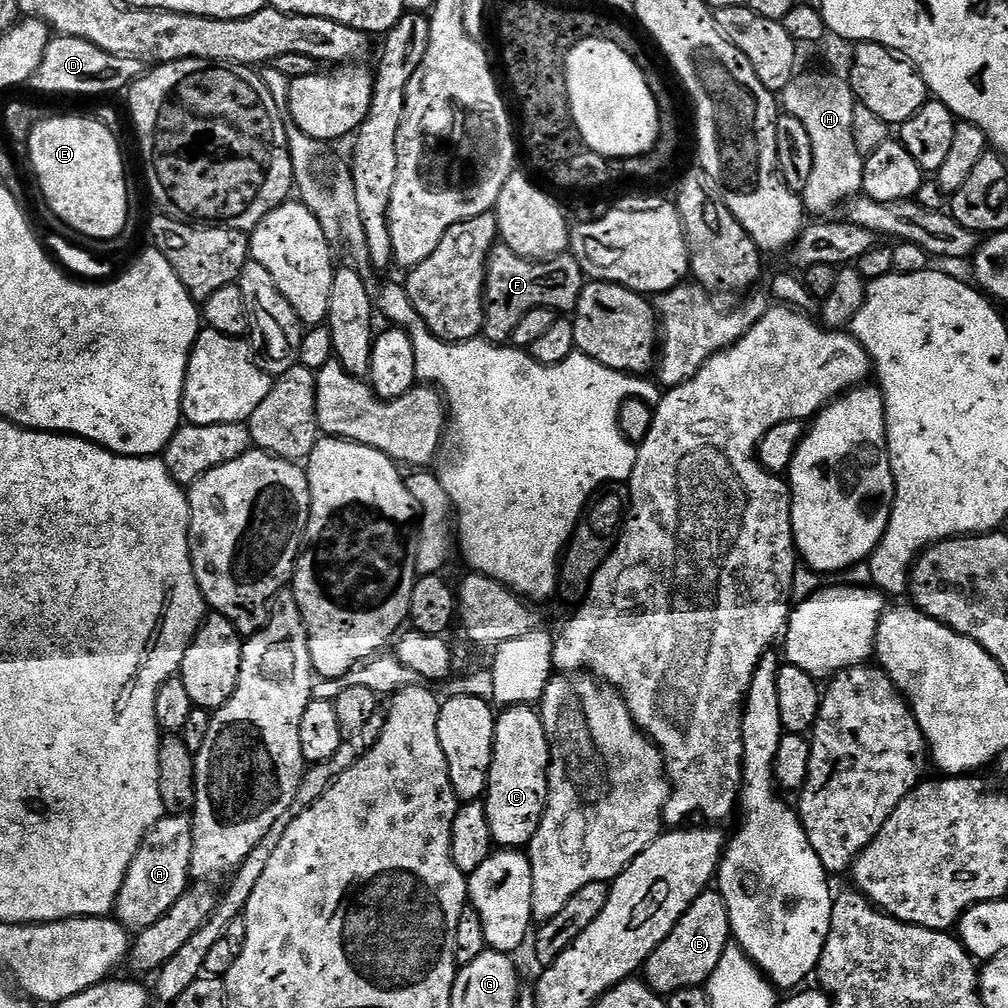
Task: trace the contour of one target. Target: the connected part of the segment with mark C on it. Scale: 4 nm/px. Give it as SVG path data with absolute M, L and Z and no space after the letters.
M535 707L505 708L497 715L488 791L483 801L493 845L520 850L532 843L548 804L548 767L552 760L544 723Z

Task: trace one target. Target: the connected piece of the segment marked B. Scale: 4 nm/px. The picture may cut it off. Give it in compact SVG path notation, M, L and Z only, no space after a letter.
M718 890L704 892L689 906L686 914L682 914L678 926L669 934L666 942L659 944L654 954L650 954L642 969L642 979L665 998L678 990L707 985L733 940L730 910L722 894Z

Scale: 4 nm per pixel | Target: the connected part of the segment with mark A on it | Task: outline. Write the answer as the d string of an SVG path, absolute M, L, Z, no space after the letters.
M165 814L140 843L134 862L122 882L122 890L116 899L115 919L129 930L154 926L178 898L190 886L192 880L192 855L194 854L194 826L192 816L170 816Z

